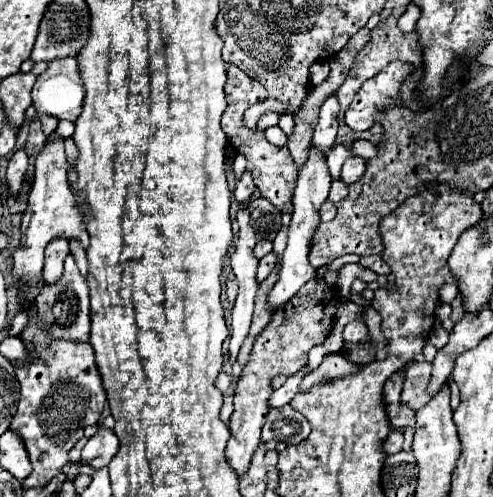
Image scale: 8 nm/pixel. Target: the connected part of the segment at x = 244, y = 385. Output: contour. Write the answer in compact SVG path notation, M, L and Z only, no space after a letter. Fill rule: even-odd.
M311 278L301 290L285 304L277 314L271 316L269 324L257 336L249 362L243 366L235 388L235 412L229 420L231 438L227 442L227 462L241 478L245 470L249 470L249 462L253 452L261 442L261 428L265 424L265 414L269 412L269 396L271 396L271 378L277 375L290 376L299 372L307 364L307 354L313 346L319 346L327 340L333 330L333 318L337 314L339 294L335 286L327 284L323 278Z

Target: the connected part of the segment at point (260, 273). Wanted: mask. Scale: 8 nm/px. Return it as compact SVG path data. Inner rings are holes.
M273 252L267 254L267 256L263 256L263 258L259 260L259 268L257 268L257 282L259 282L259 284L271 274L273 264L275 264L275 254L273 254Z

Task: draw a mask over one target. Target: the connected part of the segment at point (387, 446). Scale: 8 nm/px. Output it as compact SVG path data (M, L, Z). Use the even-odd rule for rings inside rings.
M391 430L389 436L383 440L383 452L385 454L395 454L401 450L401 444L403 444L403 434L397 432L397 430Z

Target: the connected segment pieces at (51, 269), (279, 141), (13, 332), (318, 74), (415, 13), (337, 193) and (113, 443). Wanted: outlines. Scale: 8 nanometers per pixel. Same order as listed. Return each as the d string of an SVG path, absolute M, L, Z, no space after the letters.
M53 238L53 242L49 242L49 246L45 248L45 268L43 268L43 278L47 284L57 282L61 278L67 254L69 254L67 238Z
M273 126L269 130L265 130L265 136L269 142L273 142L275 146L285 146L287 144L287 134L279 128L279 126Z
M18 312L14 317L11 329L8 336L18 336L23 331L23 328L29 323L29 318L26 312Z
M315 62L309 68L309 80L311 84L321 84L329 76L329 62Z
M411 4L411 6L407 8L407 12L399 18L399 26L401 26L401 30L403 30L403 32L411 32L411 30L415 30L415 24L417 24L419 16L421 16L421 8L415 6L415 4Z
M335 180L335 182L331 184L329 200L335 204L335 202L341 202L341 200L345 200L345 196L347 196L347 184L345 184L345 182L341 182L341 180Z
M101 426L97 436L89 438L89 442L85 444L85 448L81 452L81 462L93 466L95 470L101 470L101 468L109 466L109 462L117 454L117 450L119 450L119 438L111 430Z

